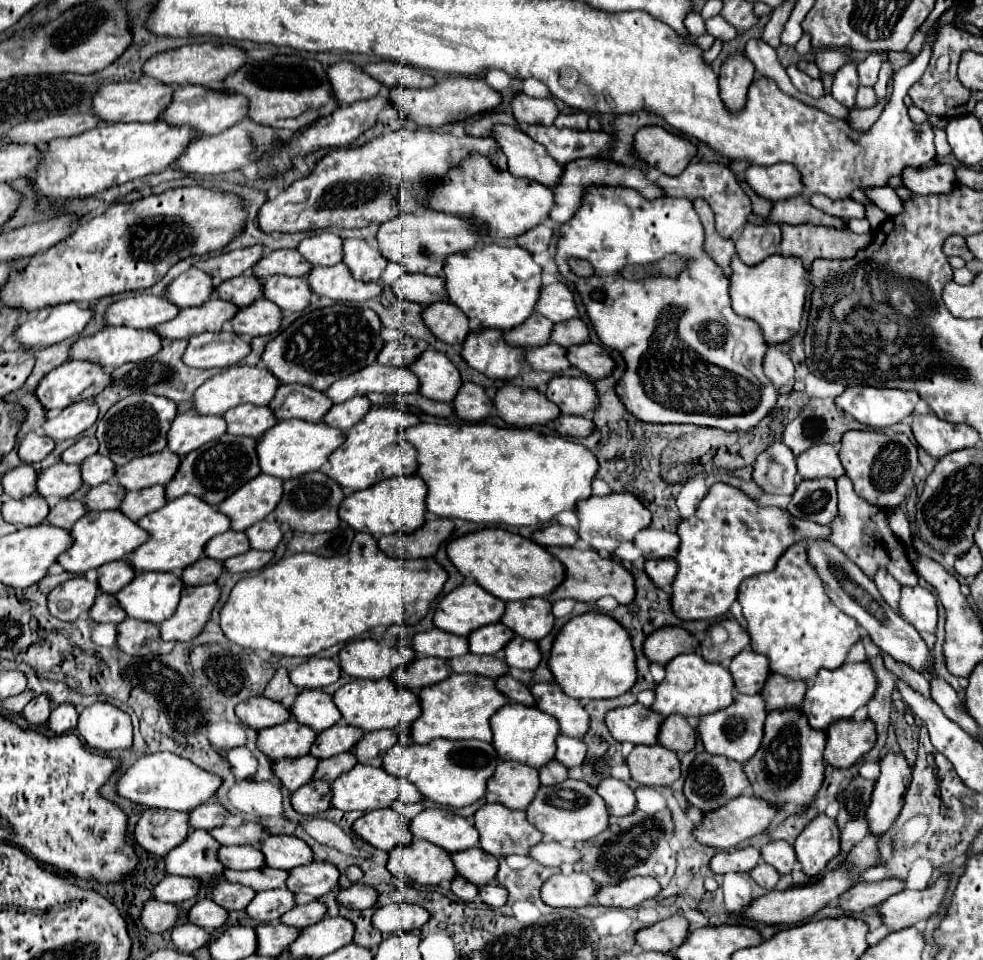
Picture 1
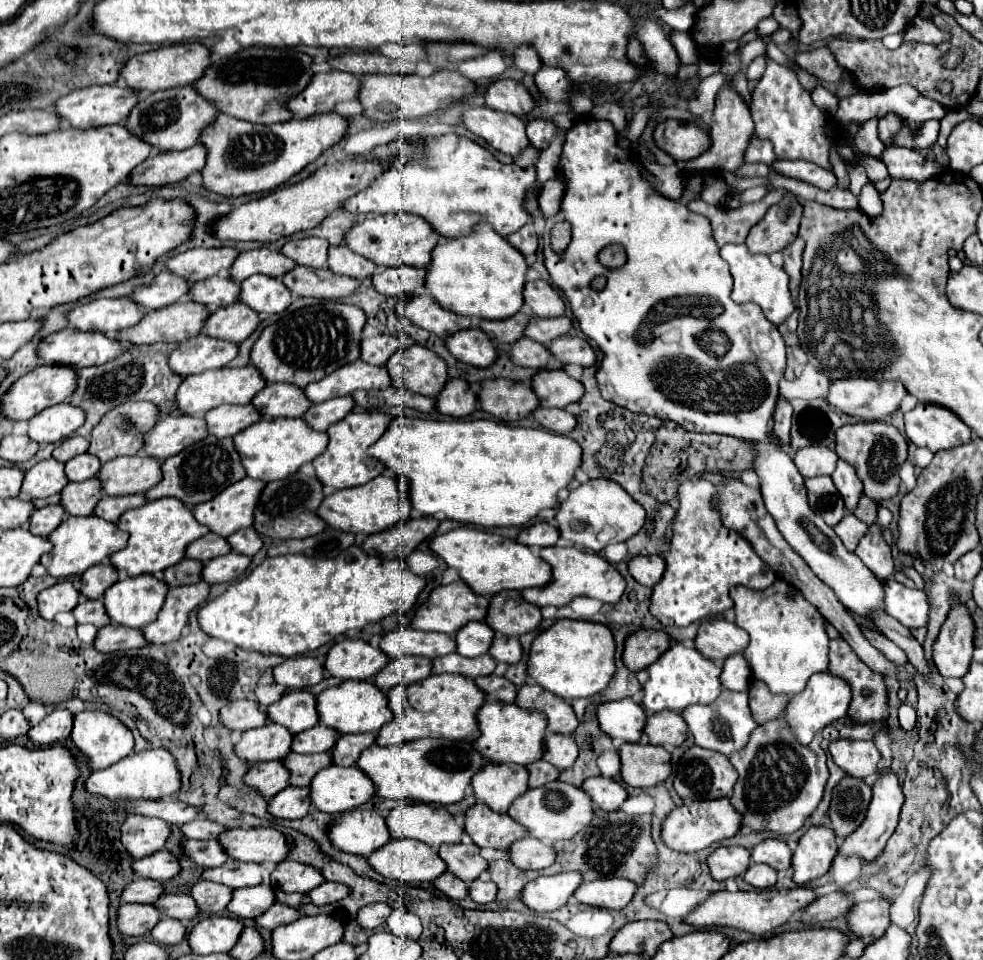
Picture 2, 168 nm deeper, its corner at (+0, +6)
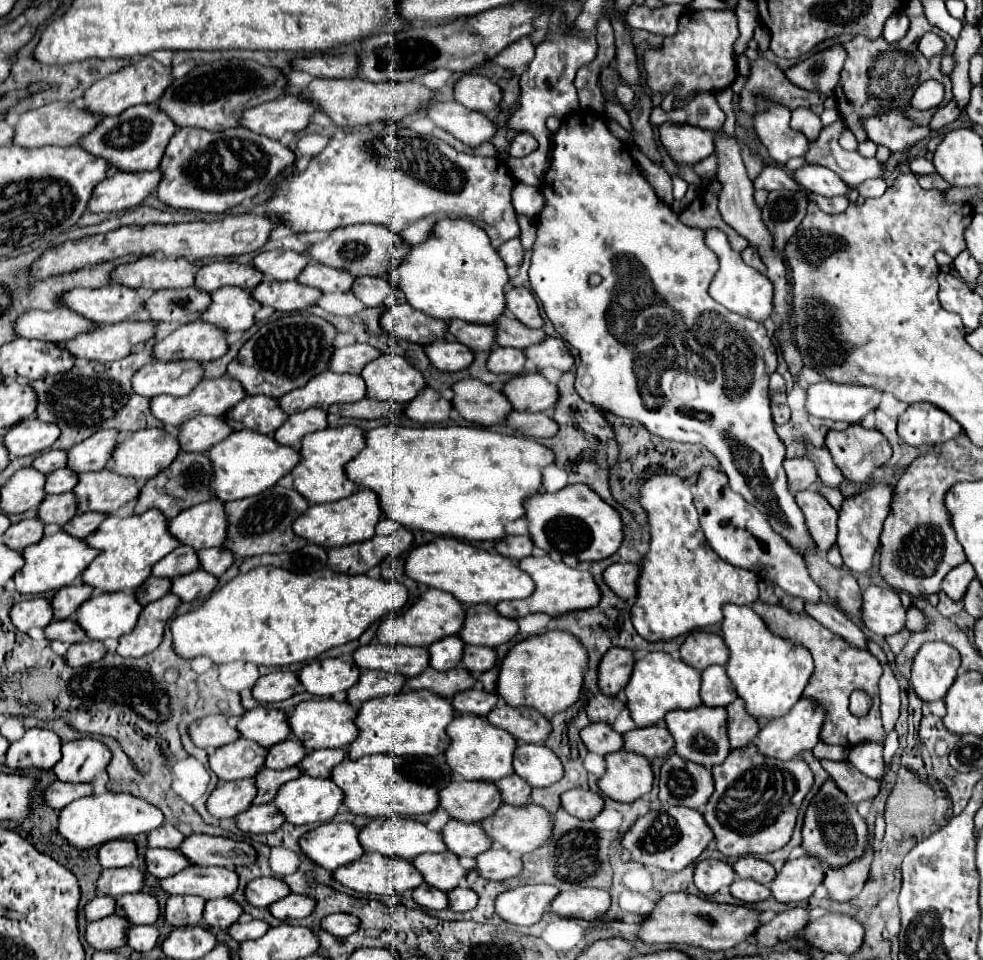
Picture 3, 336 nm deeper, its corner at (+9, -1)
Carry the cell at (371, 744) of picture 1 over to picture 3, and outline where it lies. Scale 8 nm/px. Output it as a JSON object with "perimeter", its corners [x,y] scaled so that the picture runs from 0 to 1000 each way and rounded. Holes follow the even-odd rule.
{"perimeter":[[[318,781],[312,783],[310,790],[302,796],[306,806],[318,810],[337,810],[339,798],[343,798],[351,790],[351,781]]]}

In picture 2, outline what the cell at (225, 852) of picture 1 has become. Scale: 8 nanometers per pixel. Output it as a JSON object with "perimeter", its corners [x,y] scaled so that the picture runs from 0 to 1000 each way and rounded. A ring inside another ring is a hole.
{"perimeter":[[[193,874],[187,878],[187,886],[203,903],[224,903],[234,897],[232,889],[228,889],[222,874],[216,874],[216,876],[195,876]]]}

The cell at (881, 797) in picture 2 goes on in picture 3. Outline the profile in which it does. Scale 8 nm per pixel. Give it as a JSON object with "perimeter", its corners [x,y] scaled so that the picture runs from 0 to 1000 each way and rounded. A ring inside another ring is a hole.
{"perimeter":[[[884,879],[880,892],[874,898],[868,898],[860,904],[854,904],[854,906],[841,904],[837,921],[841,925],[843,938],[847,938],[847,940],[866,940],[876,929],[878,921],[882,919],[886,896],[888,896],[888,881]]]}

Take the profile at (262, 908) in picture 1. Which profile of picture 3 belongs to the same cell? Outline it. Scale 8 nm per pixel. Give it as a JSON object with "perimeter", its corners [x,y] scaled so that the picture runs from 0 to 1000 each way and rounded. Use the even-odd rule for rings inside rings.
{"perimeter":[[[223,935],[223,938],[211,938],[209,948],[207,948],[207,960],[217,967],[231,969],[239,958],[247,952],[245,944],[239,942],[233,935]]]}

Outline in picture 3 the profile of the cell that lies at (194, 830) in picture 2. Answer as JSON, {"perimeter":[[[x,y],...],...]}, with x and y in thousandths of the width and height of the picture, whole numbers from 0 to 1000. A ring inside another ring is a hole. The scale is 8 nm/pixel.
{"perimeter":[[[166,858],[154,865],[154,869],[150,869],[150,881],[154,883],[180,883],[184,877],[186,877],[186,869],[174,858]]]}

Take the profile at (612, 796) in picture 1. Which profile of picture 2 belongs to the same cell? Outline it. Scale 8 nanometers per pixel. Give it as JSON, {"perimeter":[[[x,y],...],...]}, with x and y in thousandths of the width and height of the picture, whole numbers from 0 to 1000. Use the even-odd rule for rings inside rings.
{"perimeter":[[[600,809],[594,814],[594,824],[602,830],[602,834],[614,845],[627,845],[639,832],[635,818],[619,809]]]}

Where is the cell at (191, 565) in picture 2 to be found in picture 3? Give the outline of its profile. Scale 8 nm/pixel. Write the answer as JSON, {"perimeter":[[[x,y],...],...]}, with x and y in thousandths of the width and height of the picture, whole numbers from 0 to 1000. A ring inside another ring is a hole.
{"perimeter":[[[152,600],[137,617],[137,623],[141,623],[141,629],[148,631],[152,627],[158,627],[160,623],[166,623],[174,615],[174,604],[170,602],[158,602]]]}

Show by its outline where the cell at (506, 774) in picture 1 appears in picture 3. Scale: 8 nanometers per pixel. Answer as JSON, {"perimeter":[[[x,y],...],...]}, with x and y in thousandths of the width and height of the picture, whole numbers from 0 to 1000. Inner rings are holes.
{"perimeter":[[[457,815],[447,825],[447,842],[469,856],[489,856],[510,840],[510,827],[499,815]]]}

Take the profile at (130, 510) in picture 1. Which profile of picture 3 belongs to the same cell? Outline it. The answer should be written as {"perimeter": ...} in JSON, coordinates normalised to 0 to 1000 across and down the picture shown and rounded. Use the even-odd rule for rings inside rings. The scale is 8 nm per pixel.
{"perimeter":[[[86,533],[86,535],[78,535],[76,540],[72,540],[72,544],[68,544],[66,548],[62,548],[68,556],[76,558],[76,560],[89,560],[95,552],[99,552],[99,548],[107,542],[105,535],[101,533]]]}

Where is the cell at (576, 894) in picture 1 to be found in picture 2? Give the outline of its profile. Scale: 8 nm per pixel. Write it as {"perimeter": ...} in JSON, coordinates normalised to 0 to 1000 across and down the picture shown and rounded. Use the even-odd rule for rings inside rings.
{"perimeter":[[[588,907],[566,909],[539,918],[531,928],[531,939],[545,951],[566,949],[578,941],[586,924],[590,924],[592,911]]]}

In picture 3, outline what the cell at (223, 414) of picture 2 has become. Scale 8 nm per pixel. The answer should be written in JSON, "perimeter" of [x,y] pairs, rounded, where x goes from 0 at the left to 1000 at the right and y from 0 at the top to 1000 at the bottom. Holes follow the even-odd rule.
{"perimeter":[[[198,433],[182,444],[182,465],[186,471],[209,471],[221,460],[229,458],[237,448],[227,435]]]}

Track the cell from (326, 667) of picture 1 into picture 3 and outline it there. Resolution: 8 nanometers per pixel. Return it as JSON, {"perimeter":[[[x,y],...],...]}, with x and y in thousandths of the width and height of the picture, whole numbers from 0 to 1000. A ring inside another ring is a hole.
{"perimeter":[[[276,700],[261,708],[257,715],[257,727],[266,733],[286,731],[298,725],[304,708],[298,700]]]}

